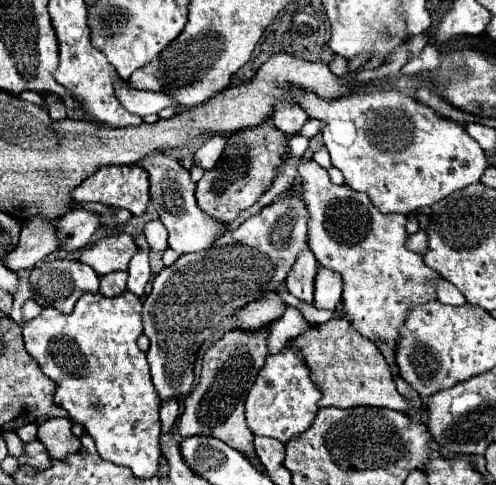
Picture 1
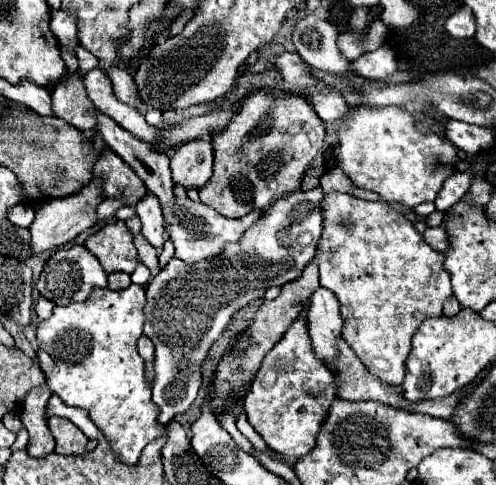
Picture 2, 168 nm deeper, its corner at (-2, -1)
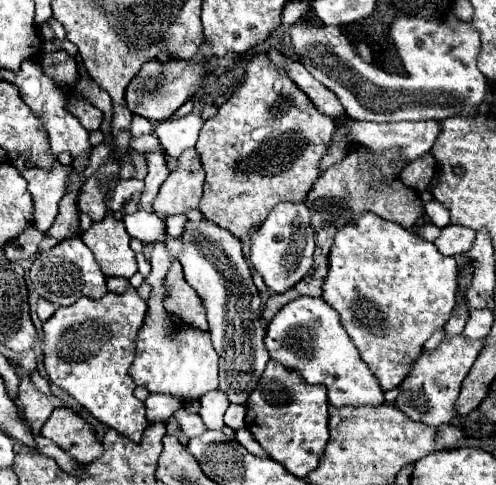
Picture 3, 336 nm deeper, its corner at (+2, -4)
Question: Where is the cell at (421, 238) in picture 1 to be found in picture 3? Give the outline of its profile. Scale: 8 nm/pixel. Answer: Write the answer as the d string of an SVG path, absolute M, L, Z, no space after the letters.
M446 226L442 228L442 234L434 244L444 256L458 256L472 248L474 238L476 238L476 232L472 232L466 226Z

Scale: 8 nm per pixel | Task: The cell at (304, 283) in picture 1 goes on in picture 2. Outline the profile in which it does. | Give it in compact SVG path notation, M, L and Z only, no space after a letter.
M308 299L302 305L300 317L264 357L262 367L244 397L244 409L250 425L256 429L256 433L260 433L270 449L276 449L288 459L298 459L316 445L316 435L322 421L336 399L332 385L334 373L312 353L304 311L308 311Z

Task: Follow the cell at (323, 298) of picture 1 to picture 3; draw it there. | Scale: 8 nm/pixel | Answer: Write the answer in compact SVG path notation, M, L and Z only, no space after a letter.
M296 298L284 306L268 324L264 346L274 362L296 372L306 384L326 386L328 404L332 406L386 404L376 376L372 376L368 366L360 360L356 346L338 320L338 312L322 298Z

